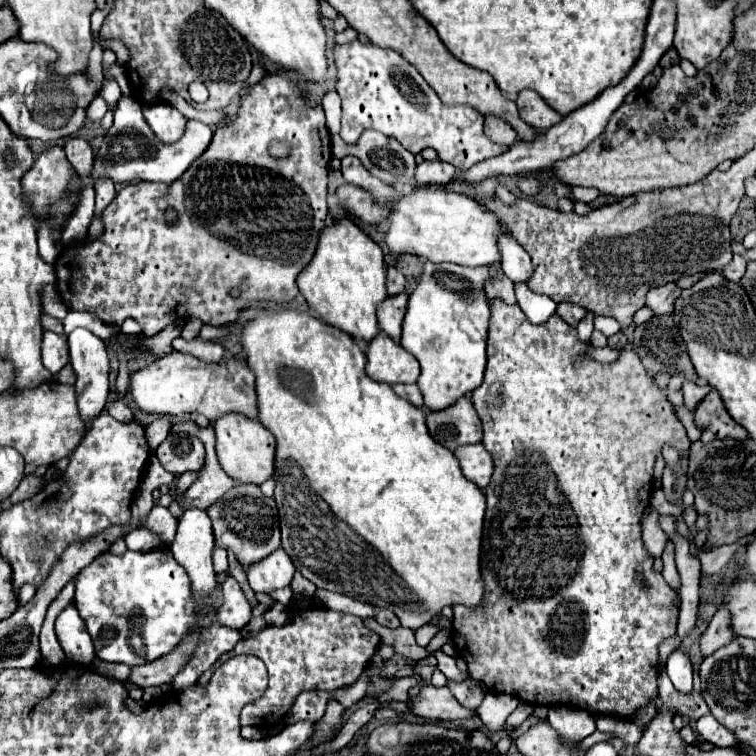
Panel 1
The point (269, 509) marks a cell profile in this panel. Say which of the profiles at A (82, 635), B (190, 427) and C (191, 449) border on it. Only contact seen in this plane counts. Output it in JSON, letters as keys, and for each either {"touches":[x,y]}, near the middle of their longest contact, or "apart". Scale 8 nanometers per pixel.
{"A":"apart","B":{"touches":[221,497]},"C":"apart"}

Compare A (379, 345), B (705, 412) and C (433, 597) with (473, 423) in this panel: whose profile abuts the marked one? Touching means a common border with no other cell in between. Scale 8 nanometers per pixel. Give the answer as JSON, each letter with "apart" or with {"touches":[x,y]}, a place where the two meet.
{"A":"apart","B":"apart","C":{"touches":[432,436]}}

